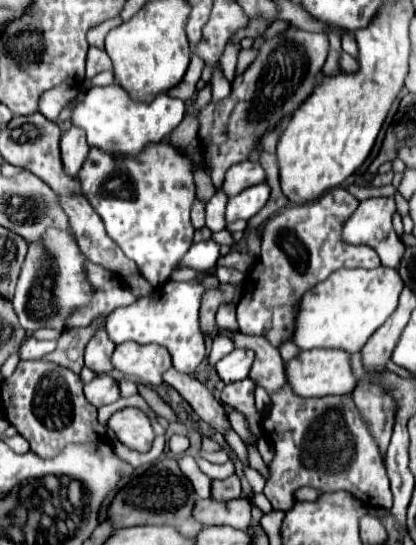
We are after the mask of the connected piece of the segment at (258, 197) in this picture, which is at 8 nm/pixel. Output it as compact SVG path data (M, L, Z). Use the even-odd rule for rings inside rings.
M264 182L264 184L256 184L256 186L250 186L250 188L242 190L234 198L228 198L226 224L232 224L238 218L250 220L254 214L258 214L264 208L268 196L270 196L270 188Z

